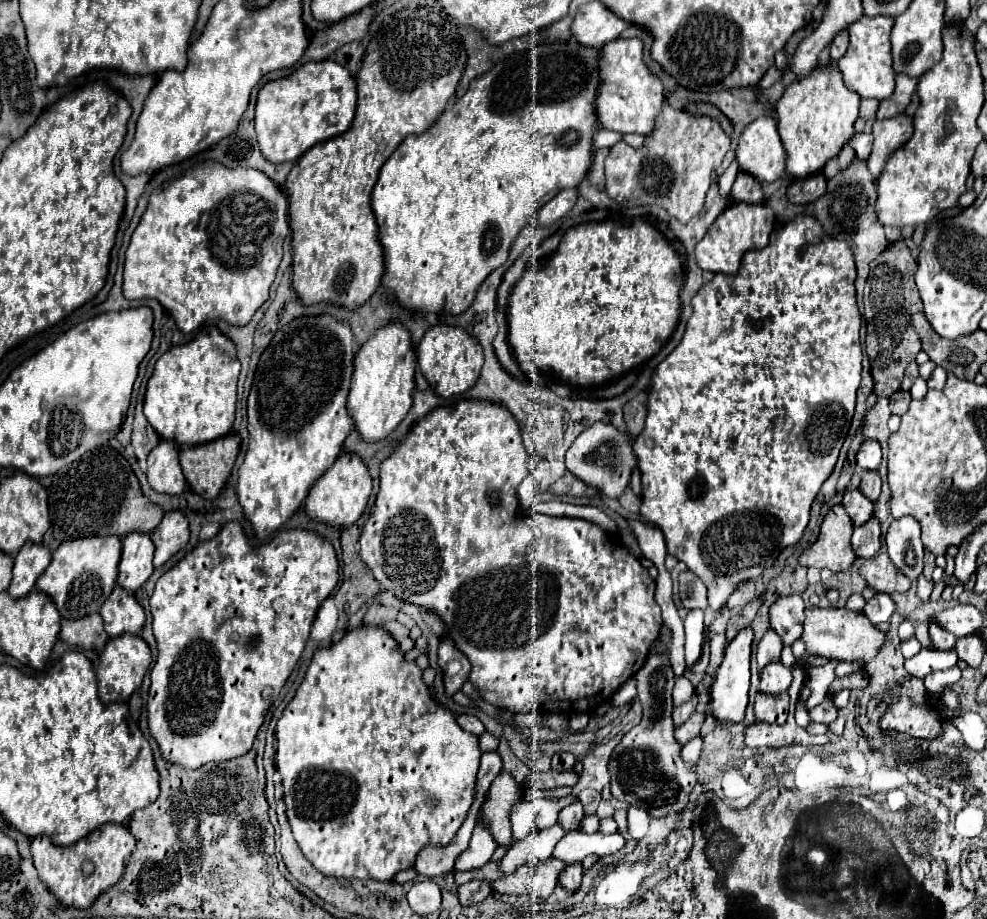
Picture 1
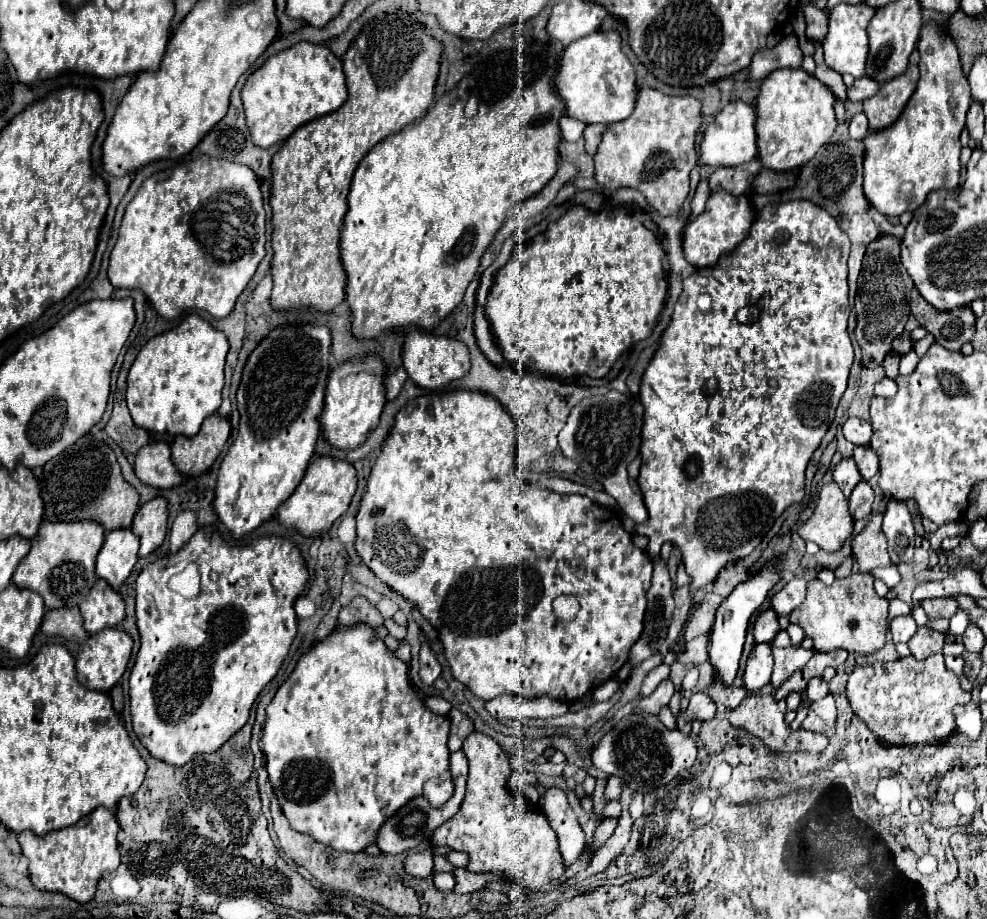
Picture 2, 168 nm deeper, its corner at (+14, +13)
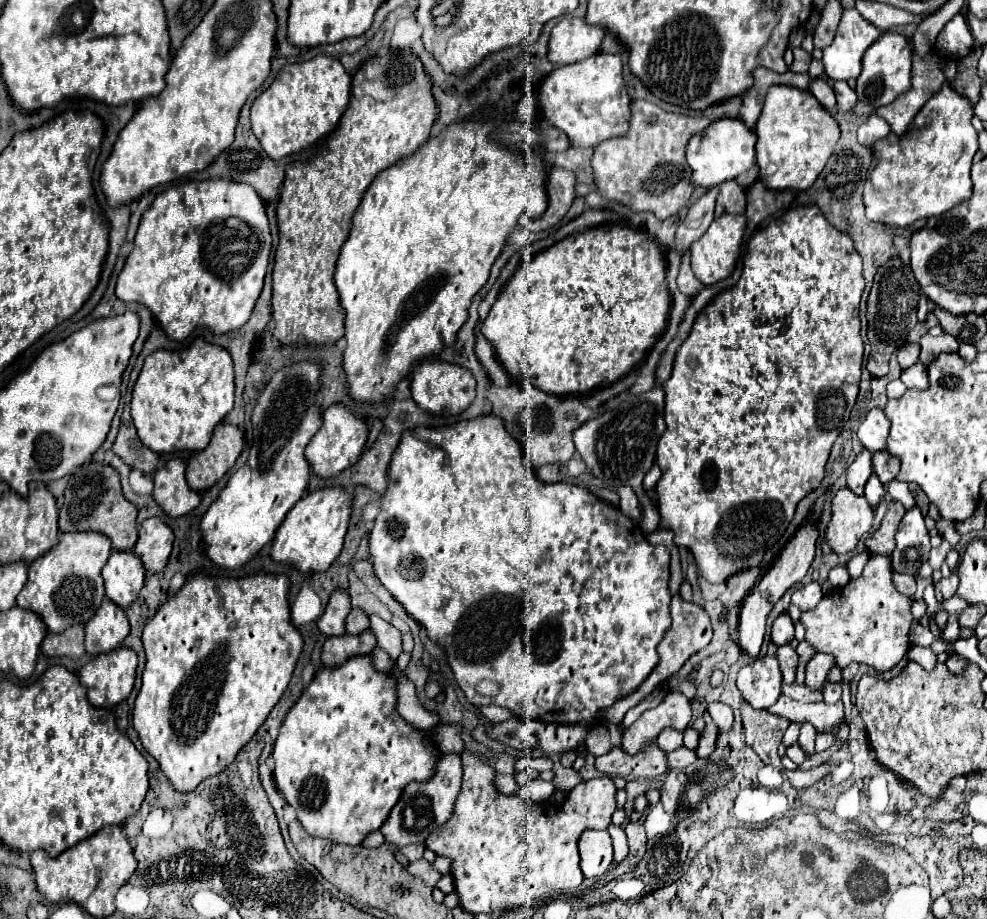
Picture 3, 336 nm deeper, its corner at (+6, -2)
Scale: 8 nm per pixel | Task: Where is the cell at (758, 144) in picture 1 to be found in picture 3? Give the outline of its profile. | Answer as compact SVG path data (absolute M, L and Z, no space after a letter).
M724 117L720 121L714 121L710 127L706 127L704 133L698 133L688 143L686 157L692 169L692 183L700 187L714 187L720 185L724 179L736 179L738 175L746 173L756 165L754 145L756 135L742 119Z

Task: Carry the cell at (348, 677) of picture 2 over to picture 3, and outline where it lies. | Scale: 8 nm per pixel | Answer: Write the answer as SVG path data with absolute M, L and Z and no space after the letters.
M356 655L356 657L350 657L348 661L344 661L342 665L338 667L324 667L316 677L314 681L308 685L308 691L304 691L300 695L300 699L296 701L296 705L286 713L284 717L284 723L280 727L280 733L278 733L278 739L274 743L274 749L272 749L272 757L276 761L276 767L274 767L274 781L276 781L276 787L284 793L286 797L286 803L292 805L296 809L296 819L302 823L302 827L312 835L312 837L320 837L320 839L330 839L332 843L340 843L340 845L350 845L350 847L356 847L360 845L368 833L372 831L378 831L384 821L388 819L390 811L394 809L394 805L400 801L402 797L402 791L404 787L410 783L410 781L430 781L434 777L434 771L436 771L436 763L440 761L440 751L438 747L428 739L428 735L416 727L412 727L410 723L406 723L398 711L396 711L396 703L398 703L398 695L396 695L396 679L392 675L386 675L386 673L380 673L374 669L374 663L372 663L372 657L370 655Z

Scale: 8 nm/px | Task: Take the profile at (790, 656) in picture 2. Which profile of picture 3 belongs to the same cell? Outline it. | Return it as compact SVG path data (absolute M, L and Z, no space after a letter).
M784 645L784 647L778 647L776 655L778 655L778 661L780 661L780 669L782 669L782 675L784 675L784 683L786 685L794 683L798 659L800 659L798 653L790 645Z

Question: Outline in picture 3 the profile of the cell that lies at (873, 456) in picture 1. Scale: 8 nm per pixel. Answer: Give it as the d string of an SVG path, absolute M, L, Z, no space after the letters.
M872 409L866 419L860 423L856 435L858 441L862 443L864 449L870 453L884 451L886 449L886 439L888 439L888 419L884 419L882 409Z

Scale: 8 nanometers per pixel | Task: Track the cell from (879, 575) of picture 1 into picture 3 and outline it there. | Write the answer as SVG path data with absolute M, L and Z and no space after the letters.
M890 503L888 513L882 519L880 529L866 539L866 549L868 549L870 555L884 555L884 557L890 557L892 555L892 551L896 549L894 533L898 529L898 523L900 523L904 511L906 509L900 503Z

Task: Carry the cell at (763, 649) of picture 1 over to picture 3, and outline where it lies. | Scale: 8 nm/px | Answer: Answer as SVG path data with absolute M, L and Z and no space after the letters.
M782 613L774 625L772 625L772 643L776 647L782 647L782 645L788 645L792 639L794 639L794 623L790 619L788 613Z

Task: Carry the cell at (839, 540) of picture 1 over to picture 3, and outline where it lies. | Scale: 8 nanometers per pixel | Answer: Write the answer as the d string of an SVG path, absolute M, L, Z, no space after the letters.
M840 489L832 499L832 519L824 531L824 539L832 553L850 553L870 531L872 519L874 511L864 497L852 495L848 489Z

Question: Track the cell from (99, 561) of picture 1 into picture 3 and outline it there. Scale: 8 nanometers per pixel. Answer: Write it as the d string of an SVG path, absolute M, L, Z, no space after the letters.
M60 533L58 543L42 557L30 563L28 583L20 591L16 605L36 611L48 631L64 631L72 625L86 625L104 601L102 567L112 553L110 539L100 533Z

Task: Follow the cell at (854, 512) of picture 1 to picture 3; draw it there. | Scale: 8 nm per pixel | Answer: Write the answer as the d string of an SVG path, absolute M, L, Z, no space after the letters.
M862 451L856 461L848 467L848 489L854 493L854 495L862 495L864 493L864 485L866 481L870 479L872 475L872 463L870 463L870 457L872 453L870 451Z

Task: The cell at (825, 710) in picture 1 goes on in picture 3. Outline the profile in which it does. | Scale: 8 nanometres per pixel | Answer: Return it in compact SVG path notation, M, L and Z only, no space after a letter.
M828 683L826 687L824 687L824 703L838 703L840 701L840 693L842 693L842 687L840 687L840 683Z

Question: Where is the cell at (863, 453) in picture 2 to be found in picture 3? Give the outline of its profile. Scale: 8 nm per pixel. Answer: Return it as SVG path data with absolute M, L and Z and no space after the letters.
M880 451L880 453L872 455L872 467L874 467L874 473L878 475L880 483L886 485L892 479L896 479L898 469L900 469L900 461L892 459L892 455L888 455L888 451Z

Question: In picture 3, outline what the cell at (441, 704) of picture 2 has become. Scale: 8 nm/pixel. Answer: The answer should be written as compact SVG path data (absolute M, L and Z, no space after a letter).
M396 677L398 681L398 713L414 727L422 731L432 731L436 725L440 725L438 713L432 713L422 707L422 703L416 697L416 691L412 689L412 681L406 677Z

